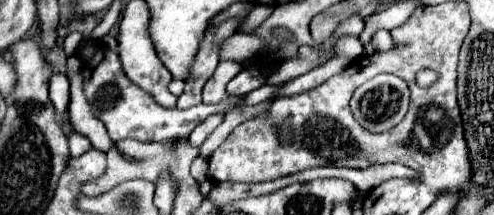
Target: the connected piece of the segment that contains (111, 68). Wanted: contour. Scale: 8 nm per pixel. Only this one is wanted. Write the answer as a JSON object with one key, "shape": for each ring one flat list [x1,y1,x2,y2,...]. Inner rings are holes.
{"shape":[[103,44,95,50,95,54,83,64,83,92,87,96,87,102,91,106,91,112,105,124,109,138,113,142,119,142,123,138,135,138,139,142,177,142,191,134,191,130,201,124,211,114,225,114,233,108,237,108,243,100,243,96,227,96,219,104,204,104,189,108,189,110,167,110,159,106,145,90,141,90,137,84,133,84,121,66,119,54,111,48,105,48]]}

